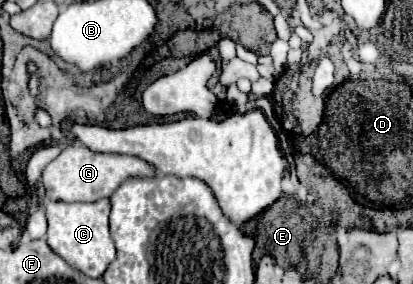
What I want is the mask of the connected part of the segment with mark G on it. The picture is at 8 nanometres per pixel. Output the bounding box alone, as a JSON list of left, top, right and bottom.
[44,142,156,202]

